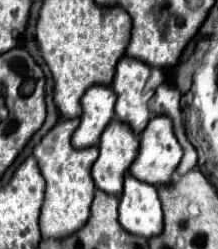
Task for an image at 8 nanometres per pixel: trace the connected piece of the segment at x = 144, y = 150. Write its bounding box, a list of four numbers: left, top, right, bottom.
[129,118,183,186]

